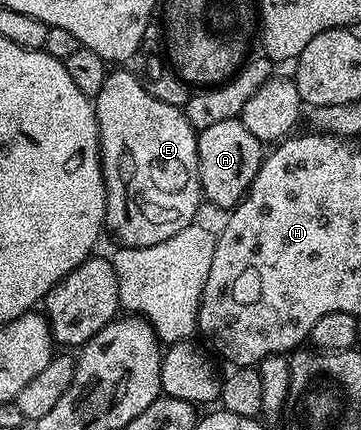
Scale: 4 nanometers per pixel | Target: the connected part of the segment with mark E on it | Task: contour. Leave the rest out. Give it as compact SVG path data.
M113 69L108 72L103 81L103 89L95 97L97 108L97 132L101 142L101 172L105 182L105 227L123 247L142 247L143 245L159 245L159 241L167 241L167 237L175 237L184 227L189 226L198 218L197 210L203 204L199 169L197 168L197 132L187 121L184 110L175 105L167 105L167 101L159 101L149 92L144 82L140 83L135 76L125 69Z

